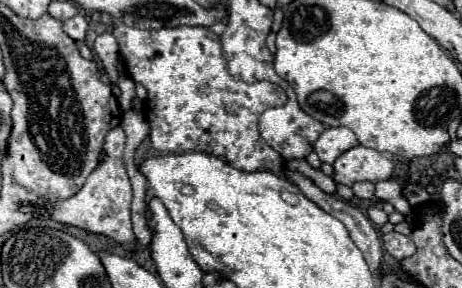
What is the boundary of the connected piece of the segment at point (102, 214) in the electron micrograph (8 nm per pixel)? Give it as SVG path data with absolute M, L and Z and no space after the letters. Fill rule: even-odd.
M117 126L105 136L105 142L103 142L105 156L97 164L97 168L91 172L91 176L87 178L83 188L75 196L67 198L63 202L57 202L53 214L41 210L41 216L43 218L51 216L57 222L79 226L79 228L95 232L95 234L105 234L105 236L113 238L115 242L123 244L125 248L133 248L135 234L131 230L131 212L129 212L129 206L131 206L131 182L129 182L127 172L125 172L123 148L125 148L125 132L123 132L121 126Z

